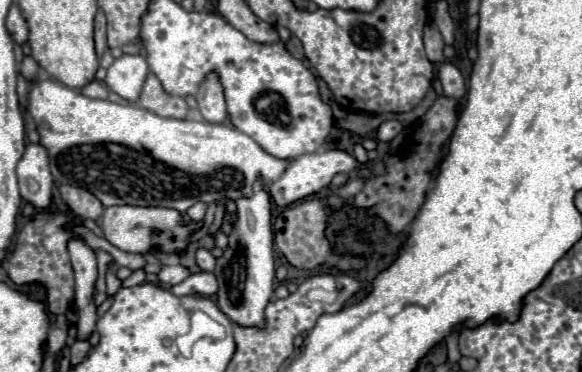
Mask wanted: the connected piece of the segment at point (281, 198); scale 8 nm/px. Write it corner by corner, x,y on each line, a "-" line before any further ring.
332,148
332,150
324,150
324,152
314,152
314,154
304,154
304,156
298,156
294,158
288,168
284,170
284,174
270,186
270,196
272,200
278,204
278,206
288,206
296,200
302,200
306,196
312,196
316,192
320,192
324,186
330,184
330,180
344,172
352,172
358,168
358,160
348,154
346,150
338,150
338,148

